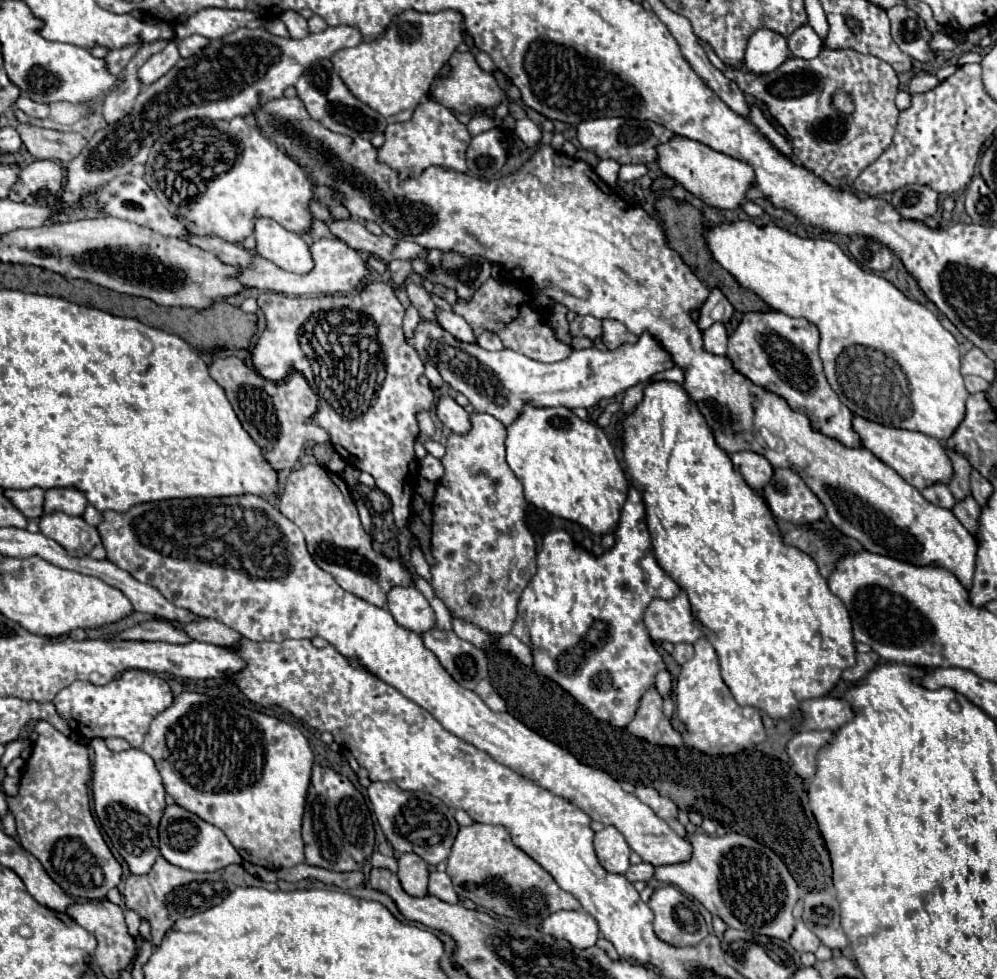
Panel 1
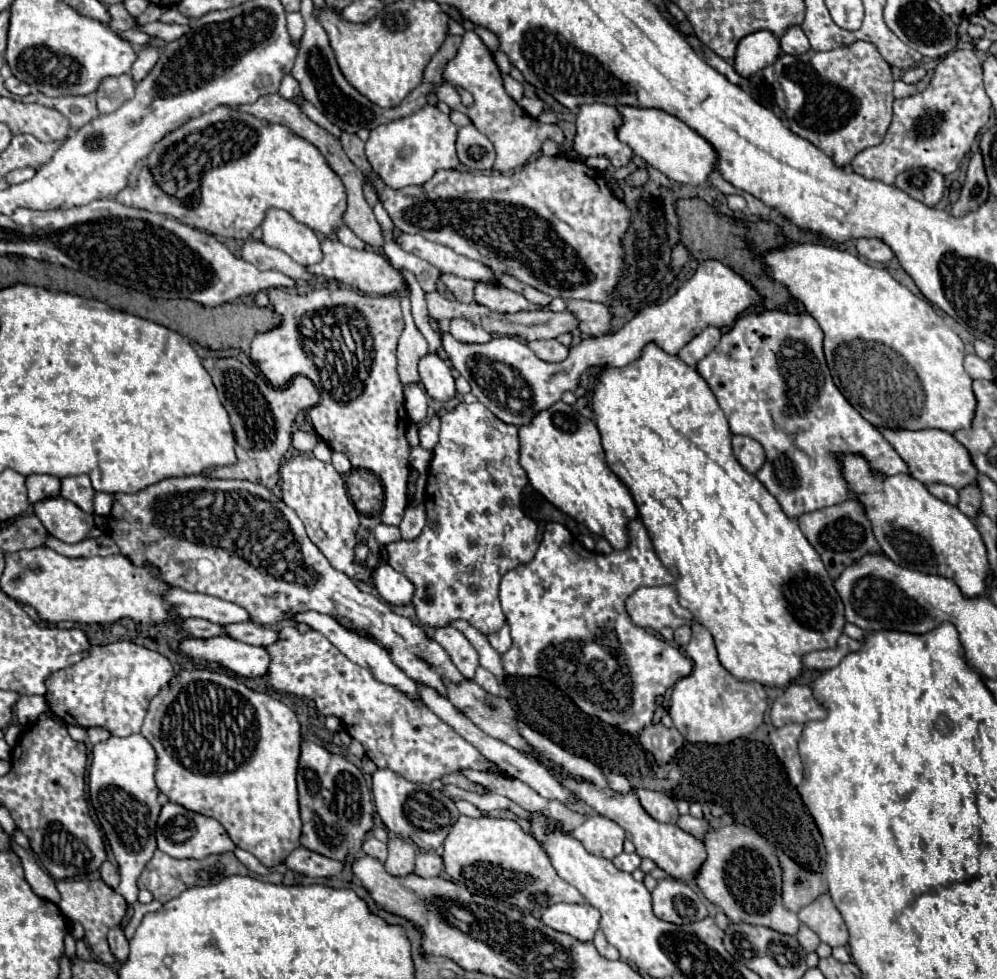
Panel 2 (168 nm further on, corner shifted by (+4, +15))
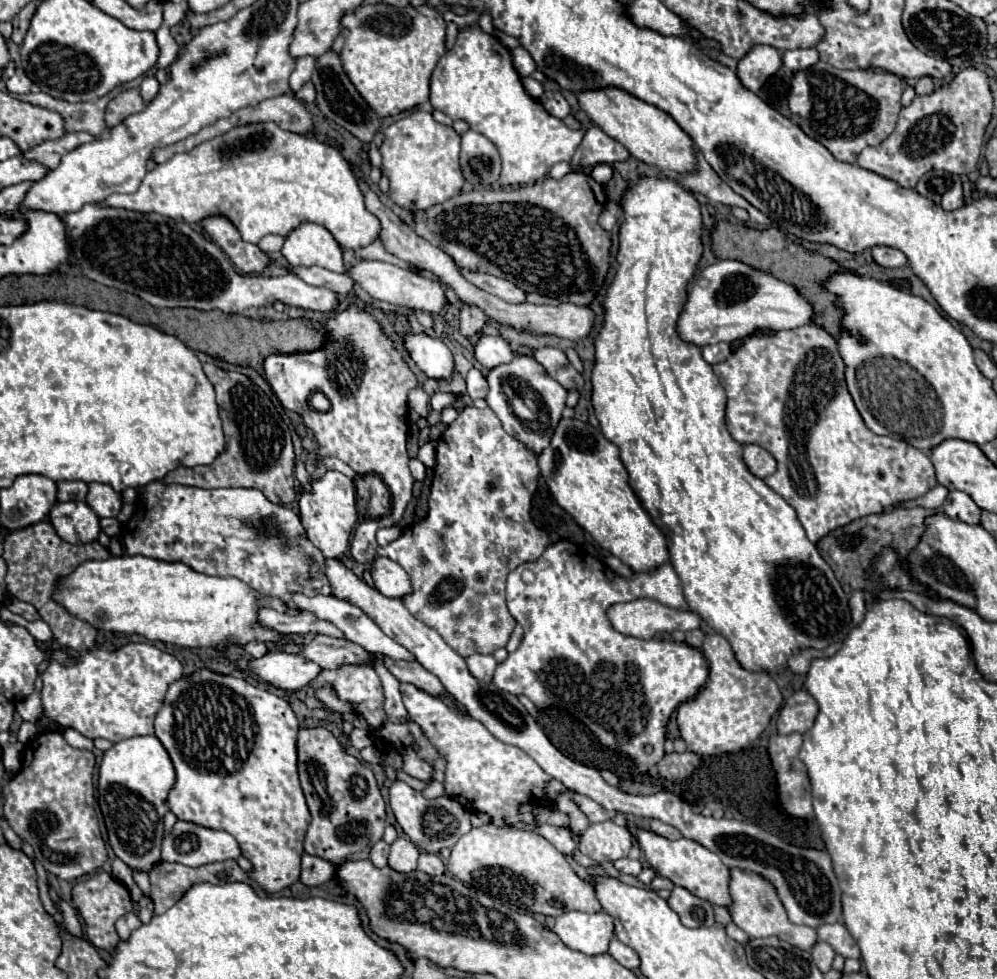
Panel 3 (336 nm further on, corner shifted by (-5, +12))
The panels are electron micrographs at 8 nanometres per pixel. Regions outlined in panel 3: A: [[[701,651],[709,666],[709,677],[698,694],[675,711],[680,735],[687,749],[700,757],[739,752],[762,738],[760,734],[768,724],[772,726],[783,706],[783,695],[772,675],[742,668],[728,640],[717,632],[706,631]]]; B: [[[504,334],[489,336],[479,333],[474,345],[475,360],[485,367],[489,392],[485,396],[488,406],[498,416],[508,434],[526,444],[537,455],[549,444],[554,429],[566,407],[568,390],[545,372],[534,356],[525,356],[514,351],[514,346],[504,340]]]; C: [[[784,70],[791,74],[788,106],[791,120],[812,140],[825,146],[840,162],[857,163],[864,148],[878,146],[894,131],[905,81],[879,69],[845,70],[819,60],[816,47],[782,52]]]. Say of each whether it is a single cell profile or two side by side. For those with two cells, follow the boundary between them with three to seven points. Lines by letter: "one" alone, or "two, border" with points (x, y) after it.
A: one
B: two, border (513, 350), (509, 360), (486, 370)
C: two, border (819, 60), (808, 67), (797, 69), (791, 74)

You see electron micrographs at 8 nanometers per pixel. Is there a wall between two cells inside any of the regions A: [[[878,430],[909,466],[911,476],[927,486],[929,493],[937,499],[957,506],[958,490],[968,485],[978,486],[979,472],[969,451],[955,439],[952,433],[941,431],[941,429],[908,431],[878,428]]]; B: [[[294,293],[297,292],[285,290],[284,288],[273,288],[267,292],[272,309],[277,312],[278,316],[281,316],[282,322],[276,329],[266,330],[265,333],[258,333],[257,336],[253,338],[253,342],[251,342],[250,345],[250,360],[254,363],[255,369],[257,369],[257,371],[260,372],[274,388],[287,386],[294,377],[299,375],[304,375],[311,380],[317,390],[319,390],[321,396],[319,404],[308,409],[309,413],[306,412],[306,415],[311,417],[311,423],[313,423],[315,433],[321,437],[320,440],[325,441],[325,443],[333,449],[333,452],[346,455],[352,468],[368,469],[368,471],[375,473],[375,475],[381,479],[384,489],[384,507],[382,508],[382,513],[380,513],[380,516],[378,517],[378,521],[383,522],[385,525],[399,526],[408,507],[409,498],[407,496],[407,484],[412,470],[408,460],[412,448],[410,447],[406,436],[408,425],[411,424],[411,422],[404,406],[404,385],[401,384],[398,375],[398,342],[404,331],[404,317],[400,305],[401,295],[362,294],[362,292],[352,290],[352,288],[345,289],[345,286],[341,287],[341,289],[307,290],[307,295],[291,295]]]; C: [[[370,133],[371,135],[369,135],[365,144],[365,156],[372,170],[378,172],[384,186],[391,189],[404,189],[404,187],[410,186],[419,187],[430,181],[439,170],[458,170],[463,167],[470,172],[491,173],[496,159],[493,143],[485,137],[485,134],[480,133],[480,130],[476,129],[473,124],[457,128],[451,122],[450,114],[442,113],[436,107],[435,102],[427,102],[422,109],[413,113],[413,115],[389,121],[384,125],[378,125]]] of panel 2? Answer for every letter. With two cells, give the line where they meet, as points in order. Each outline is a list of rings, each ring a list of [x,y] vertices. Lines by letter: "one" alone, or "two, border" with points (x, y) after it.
A: two, border (927, 486), (931, 483), (940, 482), (950, 484), (957, 490)
B: one
C: two, border (460, 128), (456, 133), (454, 144), (456, 157), (462, 166)

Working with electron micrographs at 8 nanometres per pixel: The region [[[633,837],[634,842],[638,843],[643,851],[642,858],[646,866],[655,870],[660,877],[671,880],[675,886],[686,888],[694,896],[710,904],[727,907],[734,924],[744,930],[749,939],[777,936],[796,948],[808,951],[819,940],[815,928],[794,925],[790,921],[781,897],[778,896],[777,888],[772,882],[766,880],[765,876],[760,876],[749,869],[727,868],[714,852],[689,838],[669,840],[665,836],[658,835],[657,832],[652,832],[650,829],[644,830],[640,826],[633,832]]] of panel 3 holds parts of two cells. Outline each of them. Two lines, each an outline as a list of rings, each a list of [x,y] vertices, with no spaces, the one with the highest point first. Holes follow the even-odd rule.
[[[640,826],[633,832],[633,837],[634,842],[638,843],[643,851],[644,864],[655,870],[657,875],[668,878],[675,886],[686,888],[694,896],[698,896],[710,904],[728,907],[731,903],[729,868],[714,852],[689,838],[680,837],[677,840],[669,840],[665,836],[658,835],[657,832],[652,832],[650,829],[644,830]]]
[[[729,868],[729,893],[731,903],[727,909],[730,911],[732,921],[748,934],[749,939],[777,936],[780,939],[785,939],[785,942],[796,946],[796,948],[808,951],[819,940],[815,928],[806,925],[794,925],[790,921],[781,897],[778,896],[777,888],[772,882],[766,880],[765,876],[760,876],[760,874],[749,869]]]

